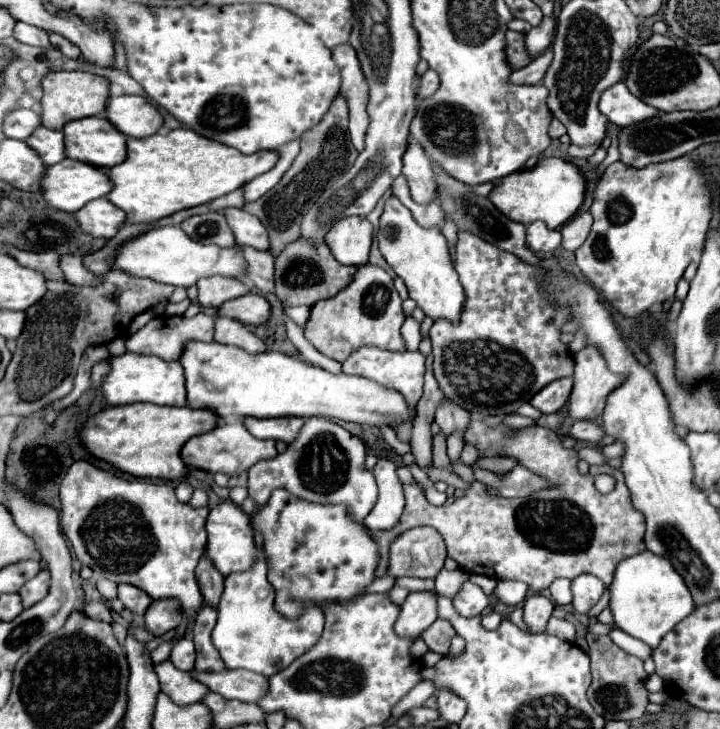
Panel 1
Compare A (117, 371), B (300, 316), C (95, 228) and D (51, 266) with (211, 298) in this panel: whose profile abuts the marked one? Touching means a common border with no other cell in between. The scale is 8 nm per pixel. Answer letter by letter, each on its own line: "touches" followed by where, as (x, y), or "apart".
A: apart
B: apart
C: apart
D: apart

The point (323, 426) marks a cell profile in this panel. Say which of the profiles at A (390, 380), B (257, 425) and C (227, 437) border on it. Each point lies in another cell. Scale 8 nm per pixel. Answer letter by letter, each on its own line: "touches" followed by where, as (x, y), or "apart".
A: apart
B: touches (297, 434)
C: touches (261, 459)

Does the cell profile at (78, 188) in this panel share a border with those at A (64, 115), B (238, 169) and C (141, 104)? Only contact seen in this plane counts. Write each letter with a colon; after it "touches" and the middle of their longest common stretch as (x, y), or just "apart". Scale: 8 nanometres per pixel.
A: apart
B: touches (110, 182)
C: apart

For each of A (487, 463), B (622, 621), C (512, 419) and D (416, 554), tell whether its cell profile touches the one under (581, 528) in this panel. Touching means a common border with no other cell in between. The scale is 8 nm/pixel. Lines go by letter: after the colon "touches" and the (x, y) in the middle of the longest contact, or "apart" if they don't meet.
A: touches (503, 455)
B: touches (620, 561)
C: touches (517, 428)
D: touches (412, 528)

